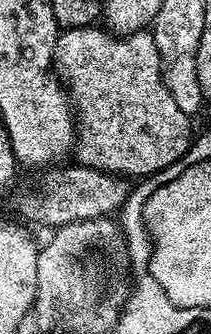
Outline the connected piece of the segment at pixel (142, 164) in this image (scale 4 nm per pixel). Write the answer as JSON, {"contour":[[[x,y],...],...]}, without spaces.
{"contour":[[[83,25],[77,29],[63,30],[60,38],[56,40],[56,46],[54,47],[54,73],[66,86],[69,98],[74,102],[74,117],[78,122],[74,157],[79,164],[90,167],[91,169],[97,169],[103,173],[118,173],[125,179],[133,179],[132,177],[136,177],[135,179],[143,179],[152,176],[153,173],[162,171],[166,167],[170,167],[170,163],[182,159],[185,151],[192,146],[194,132],[192,133],[192,125],[188,122],[191,121],[189,114],[183,113],[178,107],[178,103],[174,103],[170,91],[166,91],[166,83],[162,79],[162,71],[160,70],[158,47],[154,43],[151,32],[141,31],[138,33],[117,35],[107,28],[97,27],[96,25]]]}

